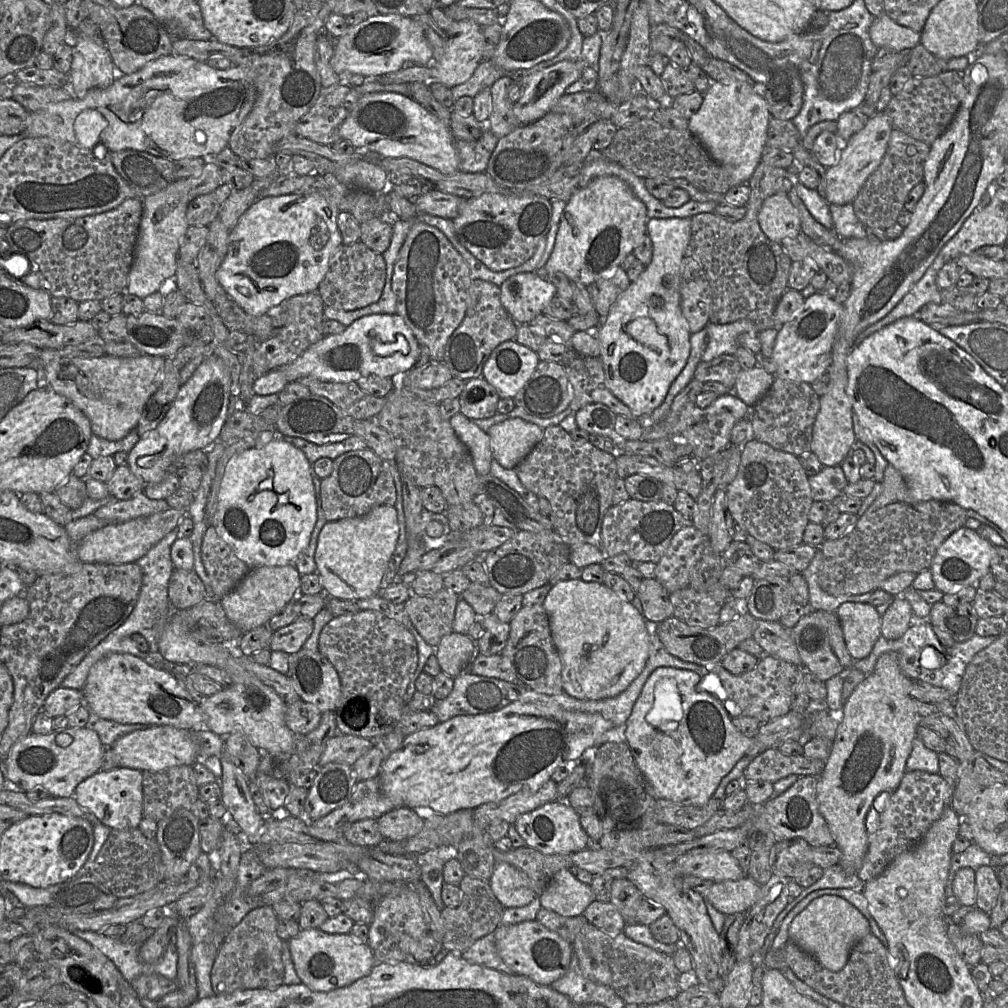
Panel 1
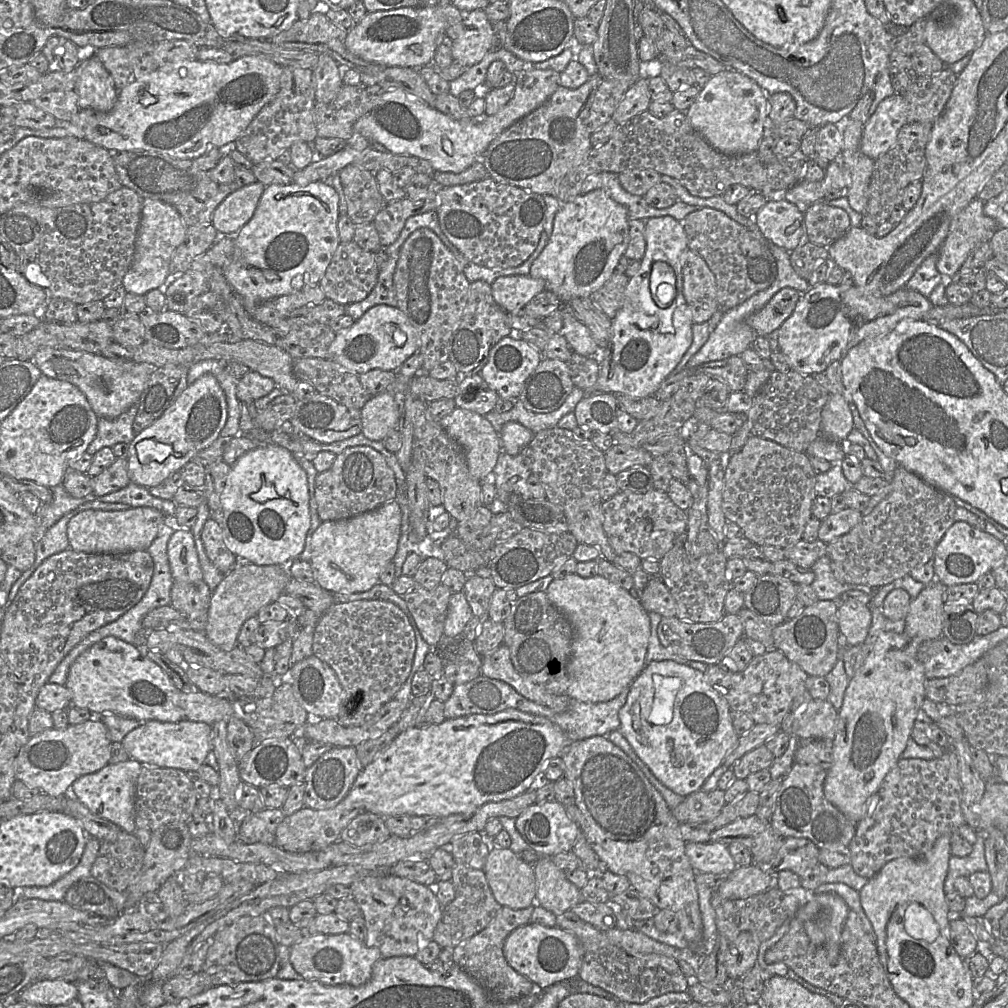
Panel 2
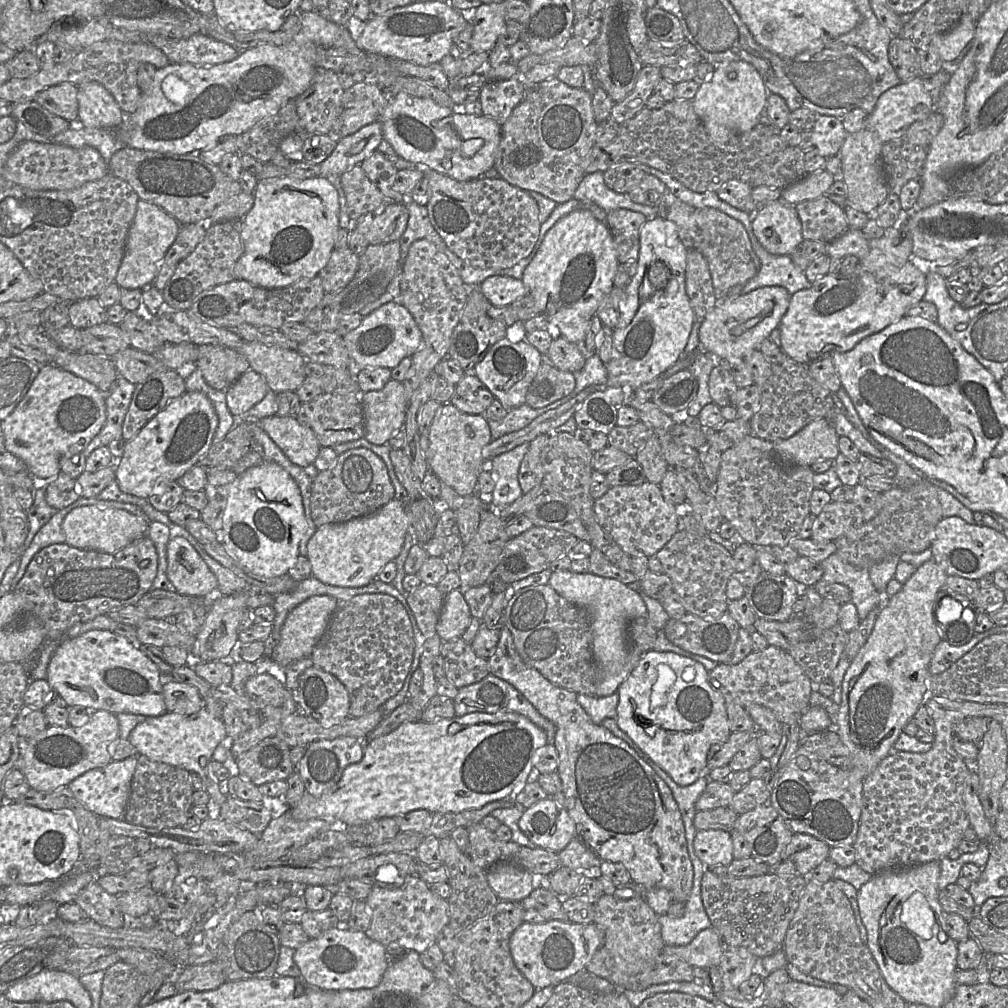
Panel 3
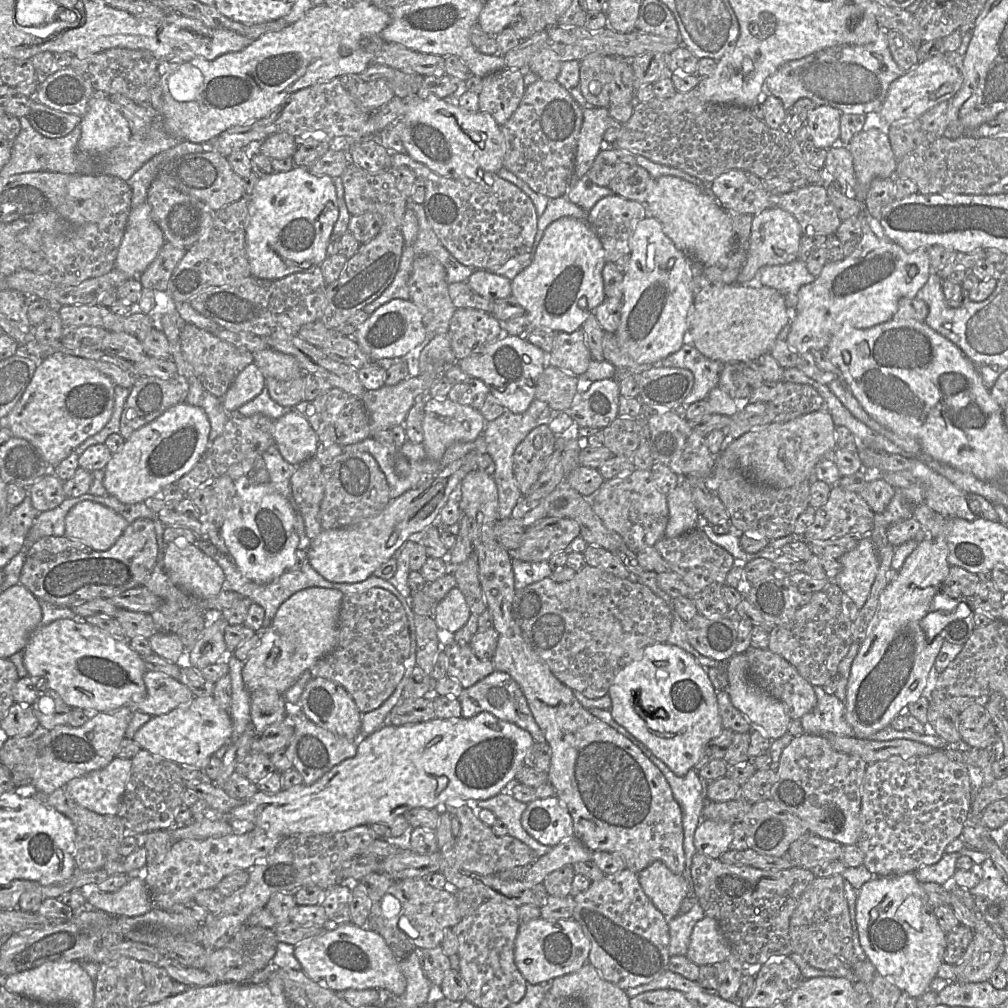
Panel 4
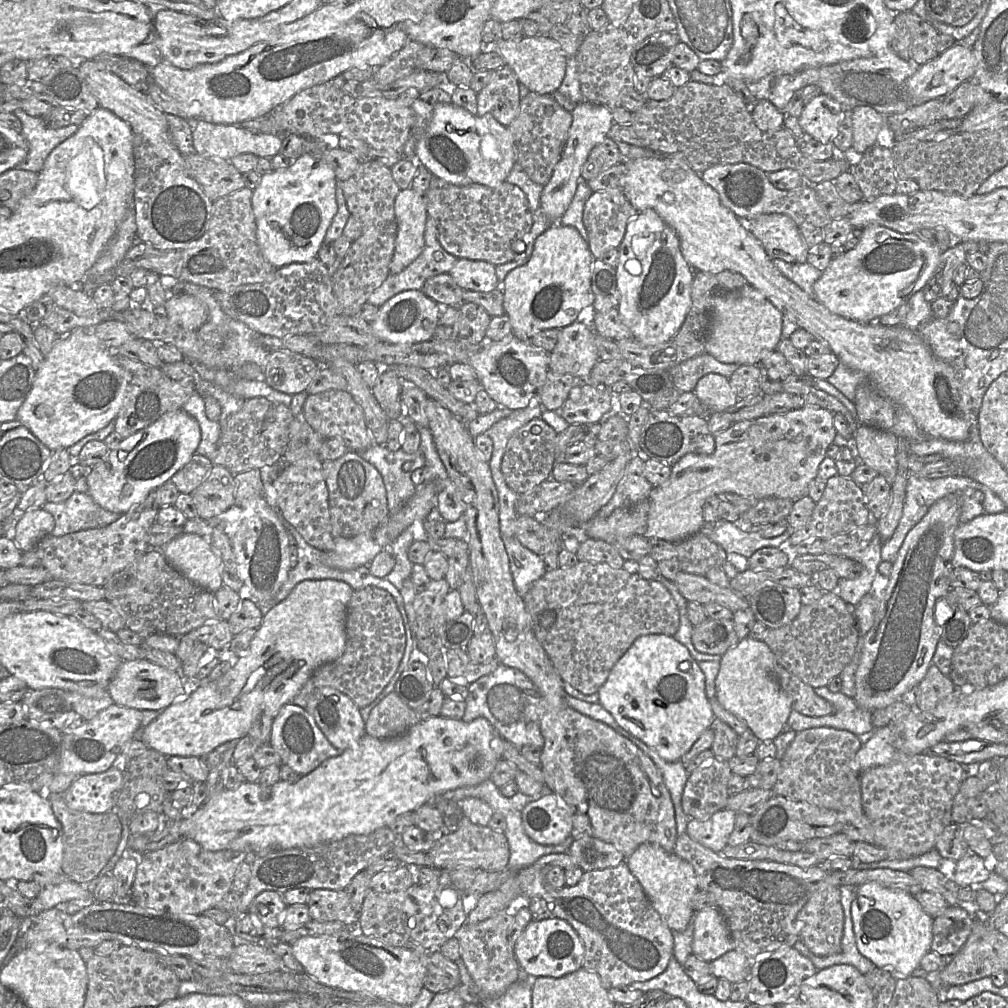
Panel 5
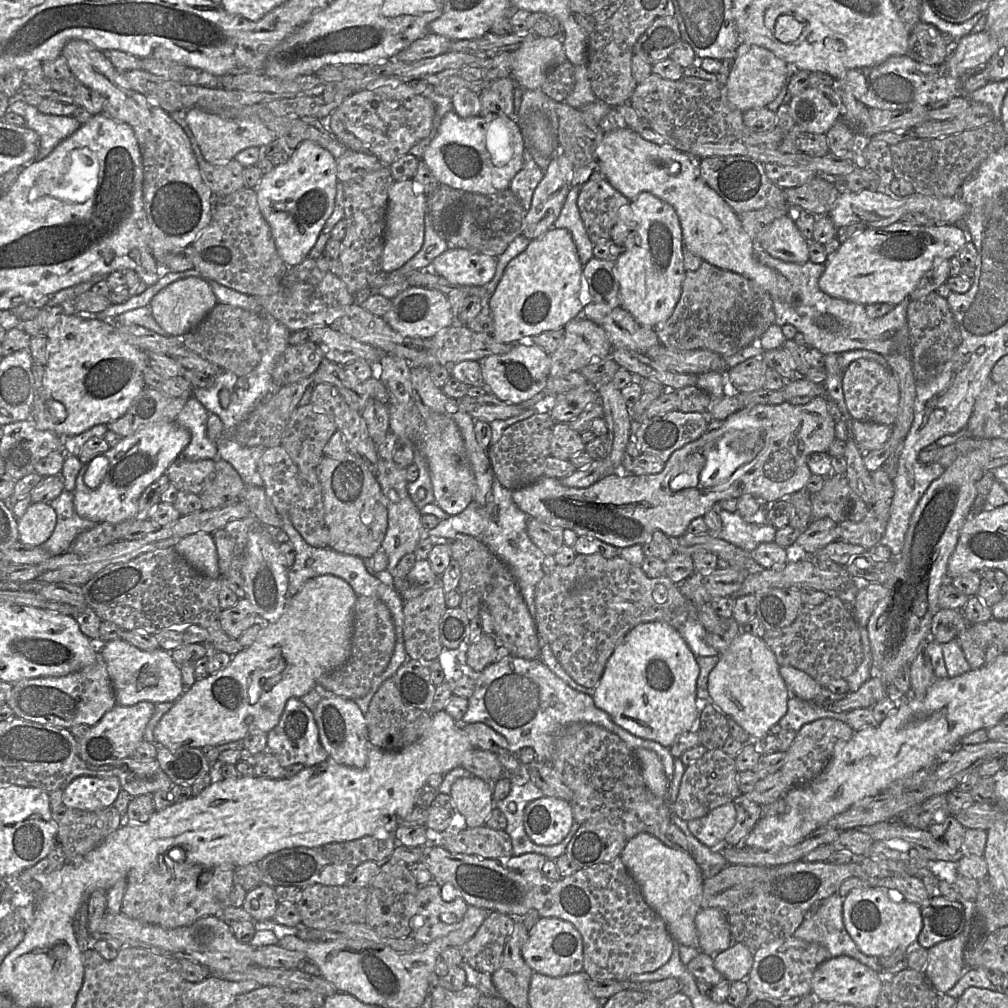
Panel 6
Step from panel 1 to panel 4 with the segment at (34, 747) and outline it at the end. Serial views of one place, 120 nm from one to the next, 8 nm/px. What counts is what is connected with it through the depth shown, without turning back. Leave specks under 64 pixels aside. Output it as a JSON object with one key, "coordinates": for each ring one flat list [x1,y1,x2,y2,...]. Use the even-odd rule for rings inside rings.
{"coordinates":[[124,706,98,712,80,727,60,725,50,731,42,730,37,742,38,753,31,785,36,791,52,793,74,778,105,768,116,757,134,711,137,710]]}

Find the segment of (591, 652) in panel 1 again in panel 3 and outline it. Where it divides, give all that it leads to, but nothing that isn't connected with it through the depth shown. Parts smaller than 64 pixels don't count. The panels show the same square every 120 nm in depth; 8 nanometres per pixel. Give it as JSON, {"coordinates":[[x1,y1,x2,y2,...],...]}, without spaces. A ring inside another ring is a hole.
{"coordinates":[[571,570,553,572,548,585,561,597,588,612,592,652,597,668,595,696,605,697,616,693,644,654,633,647,627,638,628,623,632,619,647,616,647,607,640,594,616,579,597,576,591,572,574,573]]}

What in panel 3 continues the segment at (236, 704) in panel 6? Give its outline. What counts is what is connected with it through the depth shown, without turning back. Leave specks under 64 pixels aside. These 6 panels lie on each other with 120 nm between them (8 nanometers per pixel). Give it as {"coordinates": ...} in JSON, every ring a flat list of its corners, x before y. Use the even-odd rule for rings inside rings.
{"coordinates":[[315,595,296,606,288,614,281,628,280,639,271,660,280,667,312,654,314,647,326,630,328,622,338,606,338,600,330,595],[206,707,191,715,174,712,165,712,159,716,147,717,135,726,128,740,136,748,138,754,144,755,154,762,162,762,196,773,203,783,210,799,209,817,219,818,219,807,226,800,226,795,219,789,219,782,212,777,208,764,212,760,215,748,227,737,227,732,222,719,212,715]]}

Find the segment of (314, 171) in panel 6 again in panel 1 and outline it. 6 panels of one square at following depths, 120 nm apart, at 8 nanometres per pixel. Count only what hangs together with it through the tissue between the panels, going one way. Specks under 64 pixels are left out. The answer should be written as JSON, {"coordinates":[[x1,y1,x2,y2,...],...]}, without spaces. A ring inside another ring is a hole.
{"coordinates":[[287,194,257,199,239,218,228,238,228,251,216,273,226,293,248,315,261,316,279,309,289,298,316,291,330,266,330,259,342,245,337,226,339,209,316,194]]}

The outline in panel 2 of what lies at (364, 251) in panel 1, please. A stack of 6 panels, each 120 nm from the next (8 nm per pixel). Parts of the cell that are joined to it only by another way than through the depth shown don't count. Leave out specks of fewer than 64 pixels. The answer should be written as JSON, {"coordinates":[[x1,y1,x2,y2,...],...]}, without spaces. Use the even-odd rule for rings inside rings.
{"coordinates":[[354,241,339,244,327,270,319,282,326,298,341,305,349,305,366,298,375,287,380,267,374,252,366,251]]}

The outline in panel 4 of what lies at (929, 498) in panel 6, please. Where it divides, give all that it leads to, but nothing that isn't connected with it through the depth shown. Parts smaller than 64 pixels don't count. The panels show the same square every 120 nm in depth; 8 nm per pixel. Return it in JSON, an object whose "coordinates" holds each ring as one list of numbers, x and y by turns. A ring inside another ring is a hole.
{"coordinates":[[923,539,907,557,898,571,897,578,888,583,881,593,877,610,867,628,867,636,852,662,847,684,845,718,854,731,854,737,870,739,873,734,889,727,898,715,905,713,909,704,927,695,932,688,934,662,945,640,941,634,935,636,933,640,928,640,921,622,931,612,935,595,939,591,942,592,942,585,948,576,949,569,948,546,945,539]]}

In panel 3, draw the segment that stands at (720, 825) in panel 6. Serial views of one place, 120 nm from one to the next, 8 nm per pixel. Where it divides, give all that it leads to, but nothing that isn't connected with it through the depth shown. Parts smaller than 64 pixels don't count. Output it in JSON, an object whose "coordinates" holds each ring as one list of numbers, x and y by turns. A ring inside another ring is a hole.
{"coordinates":[[697,830,693,848,696,856,708,867,728,866,733,858,731,833,724,830]]}

